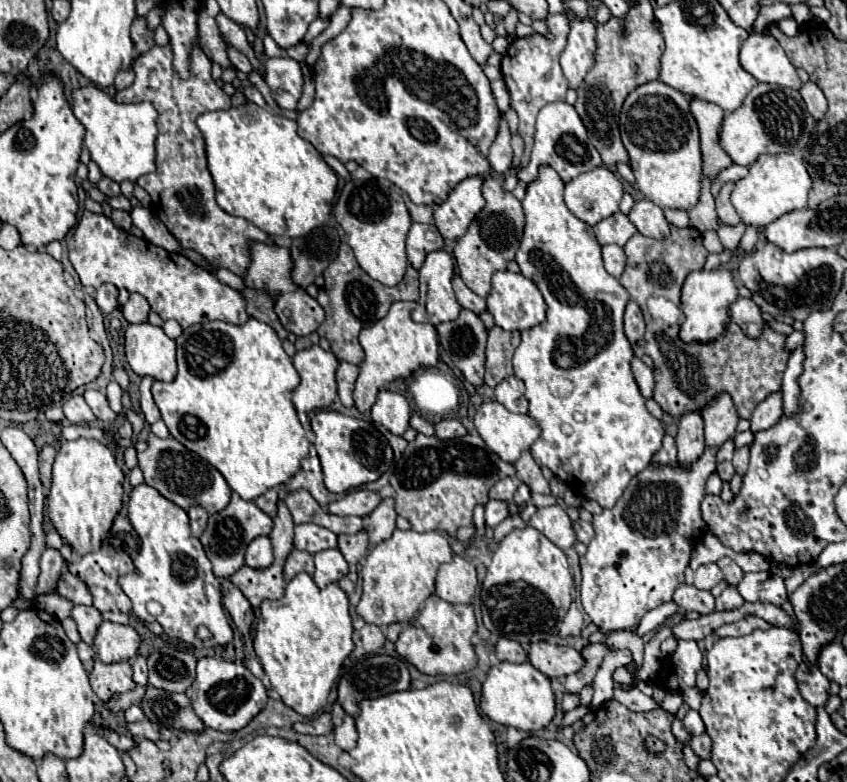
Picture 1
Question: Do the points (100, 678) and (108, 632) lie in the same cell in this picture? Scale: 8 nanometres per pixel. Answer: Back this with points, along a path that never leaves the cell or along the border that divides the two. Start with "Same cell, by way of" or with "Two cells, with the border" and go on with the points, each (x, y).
Two cells, with the border (96, 658), (99, 658), (101, 661), (103, 661), (103, 663), (116, 663), (117, 661), (124, 660), (131, 661)

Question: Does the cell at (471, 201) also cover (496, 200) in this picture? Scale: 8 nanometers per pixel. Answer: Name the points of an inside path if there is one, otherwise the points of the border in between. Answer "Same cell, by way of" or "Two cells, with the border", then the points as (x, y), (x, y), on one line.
Two cells, with the border (453, 244), (467, 232), (471, 221), (475, 219), (477, 213), (486, 205), (482, 192), (484, 178)

